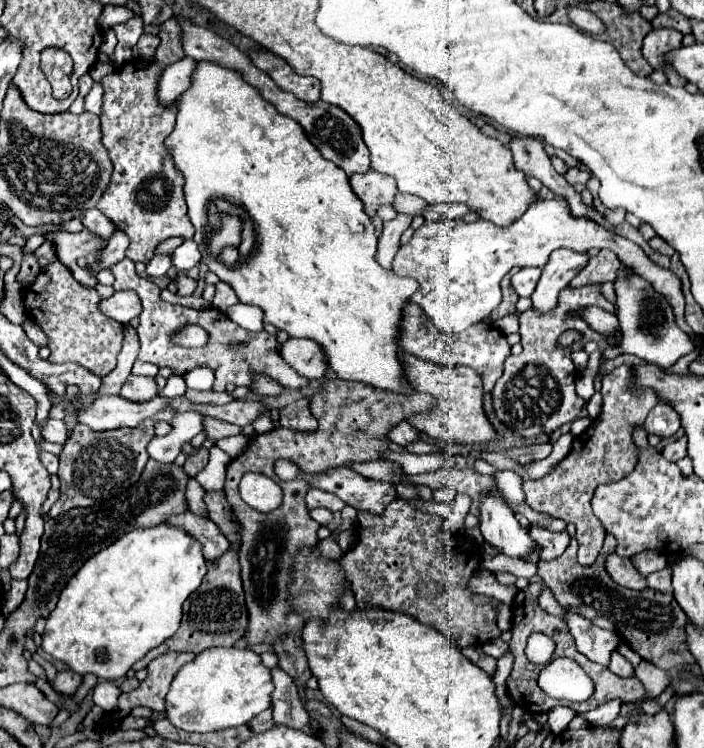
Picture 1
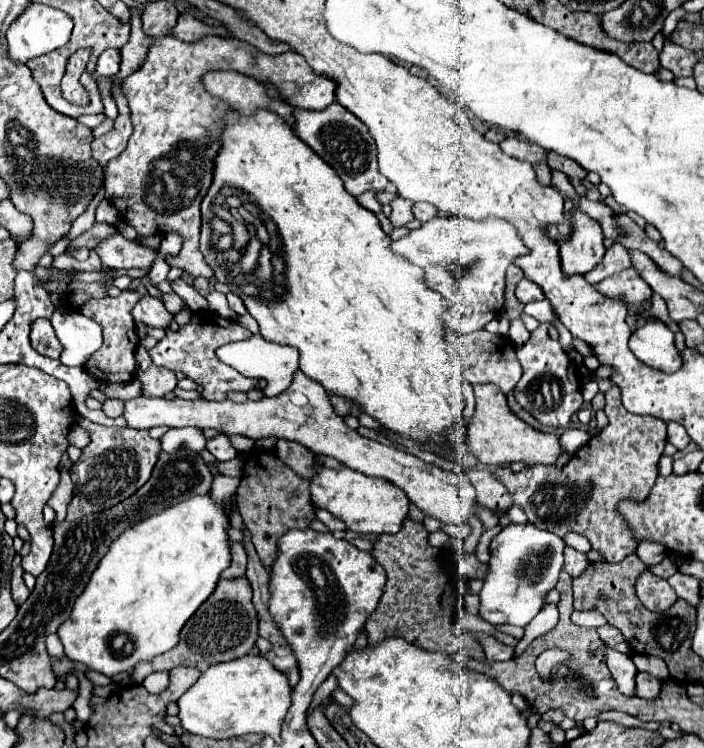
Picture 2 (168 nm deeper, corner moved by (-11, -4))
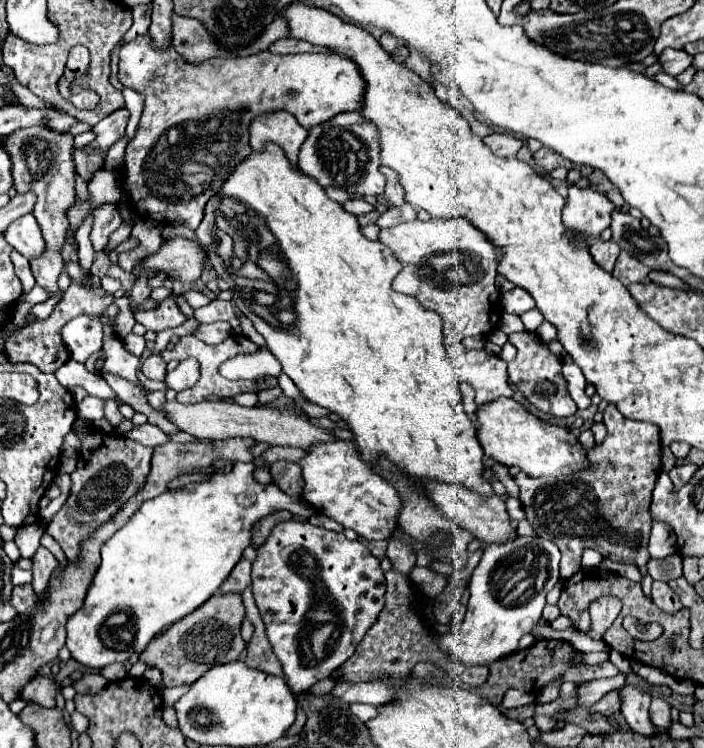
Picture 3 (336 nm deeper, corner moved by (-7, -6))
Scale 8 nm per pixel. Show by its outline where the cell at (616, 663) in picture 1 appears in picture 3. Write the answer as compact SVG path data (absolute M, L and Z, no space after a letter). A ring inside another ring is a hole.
M653 698L653 700L651 700L649 714L651 714L651 722L653 722L659 730L663 730L663 732L669 730L669 726L671 726L671 706L669 706L665 700Z

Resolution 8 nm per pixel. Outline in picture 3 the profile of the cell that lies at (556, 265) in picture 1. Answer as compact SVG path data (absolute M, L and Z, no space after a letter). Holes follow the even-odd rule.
M569 186L569 198L563 208L563 222L567 228L579 234L579 240L587 244L589 238L599 236L611 224L611 212L615 204L607 198L607 194L593 188L577 188Z

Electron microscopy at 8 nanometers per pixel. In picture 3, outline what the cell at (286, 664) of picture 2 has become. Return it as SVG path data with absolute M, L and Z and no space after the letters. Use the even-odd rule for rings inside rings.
M247 588L243 594L243 604L245 604L245 610L247 610L247 618L253 622L255 626L255 632L247 644L247 656L245 656L245 664L249 668L255 668L255 670L263 670L267 674L273 674L273 676L283 676L281 672L281 664L277 660L277 656L273 654L271 650L271 644L267 640L267 634L265 634L265 626L263 626L263 620L257 612L257 606L255 606L255 600L253 600L253 592L251 588Z

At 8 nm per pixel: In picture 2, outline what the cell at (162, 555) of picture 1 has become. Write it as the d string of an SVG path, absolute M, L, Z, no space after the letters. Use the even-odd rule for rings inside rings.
M209 494L193 496L127 528L95 568L87 590L75 600L69 620L59 626L65 656L111 678L133 672L139 662L177 646L181 628L209 598L221 572L231 564L227 528L227 514ZM119 634L127 636L123 648L113 646L113 638Z

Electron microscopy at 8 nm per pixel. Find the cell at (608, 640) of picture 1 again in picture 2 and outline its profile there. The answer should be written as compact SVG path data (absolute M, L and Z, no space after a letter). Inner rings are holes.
M605 646L605 664L607 664L613 680L617 682L617 688L621 690L621 694L635 696L633 678L637 674L637 668L635 668L631 656L623 654L623 652L617 652L615 648Z

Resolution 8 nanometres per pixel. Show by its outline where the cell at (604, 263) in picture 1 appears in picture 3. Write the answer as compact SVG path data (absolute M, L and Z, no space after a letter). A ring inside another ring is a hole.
M595 238L589 244L589 252L595 256L595 262L605 268L607 272L613 270L613 264L621 252L621 248L615 244L615 240L603 240L603 238Z

